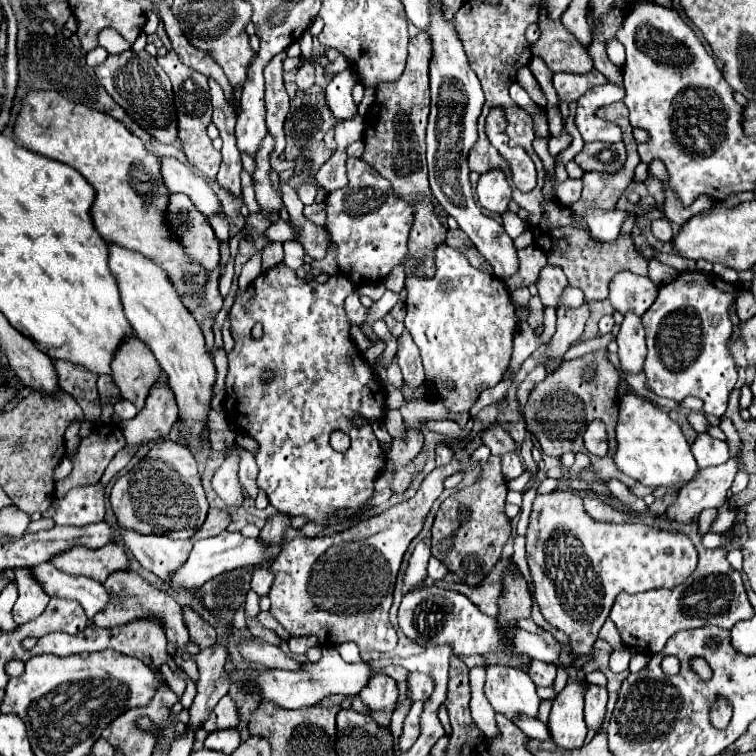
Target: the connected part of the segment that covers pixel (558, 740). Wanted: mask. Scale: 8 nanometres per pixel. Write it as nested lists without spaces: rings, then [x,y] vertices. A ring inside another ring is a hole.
[[[584,675],[570,677],[566,687],[554,697],[548,729],[552,741],[564,749],[578,749],[586,739],[584,725],[584,691],[588,681]]]

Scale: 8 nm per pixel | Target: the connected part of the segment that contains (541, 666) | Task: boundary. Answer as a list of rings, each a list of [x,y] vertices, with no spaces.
[[[532,661],[528,675],[532,677],[534,685],[542,685],[542,687],[552,687],[554,677],[556,677],[556,665],[554,663],[544,663],[544,661]]]

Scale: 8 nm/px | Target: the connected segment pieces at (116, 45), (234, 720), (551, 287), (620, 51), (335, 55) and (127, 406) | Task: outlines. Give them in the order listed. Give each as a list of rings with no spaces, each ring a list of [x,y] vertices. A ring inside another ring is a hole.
[[[104,29],[98,39],[100,39],[100,47],[104,47],[110,55],[118,55],[130,49],[130,43],[124,41],[124,37],[120,37],[120,33],[116,33],[114,29]]]
[[[224,695],[218,705],[214,707],[212,715],[208,717],[208,721],[204,721],[204,729],[208,733],[212,731],[218,731],[218,729],[232,729],[232,727],[238,727],[240,723],[240,717],[238,717],[238,707],[236,703],[232,701],[230,695]]]
[[[546,265],[542,269],[540,281],[538,281],[538,293],[540,293],[544,307],[558,307],[560,295],[566,289],[566,285],[568,285],[568,279],[566,279],[564,271],[560,267]]]
[[[618,39],[608,41],[608,57],[614,65],[618,65],[618,67],[624,65],[624,45]]]
[[[326,49],[326,57],[328,57],[328,65],[324,65],[324,75],[336,75],[336,73],[348,69],[348,61],[344,61],[344,57],[340,57],[340,51]]]
[[[122,399],[120,403],[116,403],[116,405],[114,405],[114,411],[116,411],[120,417],[124,417],[124,419],[134,419],[136,413],[138,413],[138,409],[136,409],[130,401],[126,401],[126,399]]]

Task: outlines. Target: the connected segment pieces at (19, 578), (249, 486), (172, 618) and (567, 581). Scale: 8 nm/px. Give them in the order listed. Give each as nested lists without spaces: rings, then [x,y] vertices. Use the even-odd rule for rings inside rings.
[[[27,567],[14,568],[16,585],[18,589],[18,598],[12,617],[18,625],[24,625],[32,619],[36,619],[46,607],[50,597],[40,589],[40,585],[36,585],[36,581],[32,581],[32,575]]]
[[[240,449],[240,485],[244,487],[244,491],[256,499],[258,495],[258,485],[256,485],[256,477],[258,477],[258,467],[256,467],[256,461],[254,461],[254,455],[250,451],[244,451]]]
[[[128,571],[128,573],[112,573],[106,579],[104,589],[110,591],[120,601],[108,603],[102,611],[98,611],[96,617],[94,617],[94,625],[98,625],[98,627],[112,627],[112,625],[122,625],[124,621],[132,621],[132,617],[152,617],[152,613],[156,613],[156,617],[160,617],[164,621],[168,641],[174,643],[178,647],[178,651],[182,651],[190,643],[190,635],[188,635],[188,629],[186,629],[186,623],[184,623],[182,607],[168,593],[164,593],[156,585],[148,583],[138,573],[134,573],[134,571]]]
[[[552,491],[536,495],[532,501],[530,523],[526,531],[526,559],[534,583],[534,597],[542,615],[570,637],[572,649],[578,655],[584,655],[598,639],[598,631],[608,619],[614,599],[620,593],[640,593],[680,585],[696,569],[698,553],[682,531],[656,529],[642,523],[600,523],[586,513],[578,493]]]

